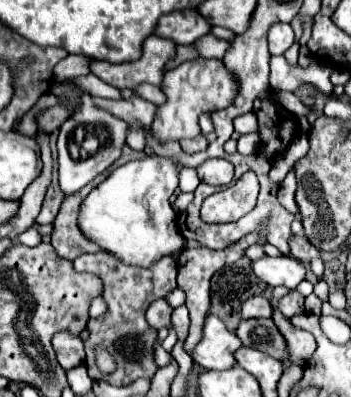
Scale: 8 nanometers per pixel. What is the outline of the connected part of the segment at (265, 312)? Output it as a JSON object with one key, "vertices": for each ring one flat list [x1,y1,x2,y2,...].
{"vertices":[[253,296,243,304,243,318,271,318,271,304,265,296]]}

